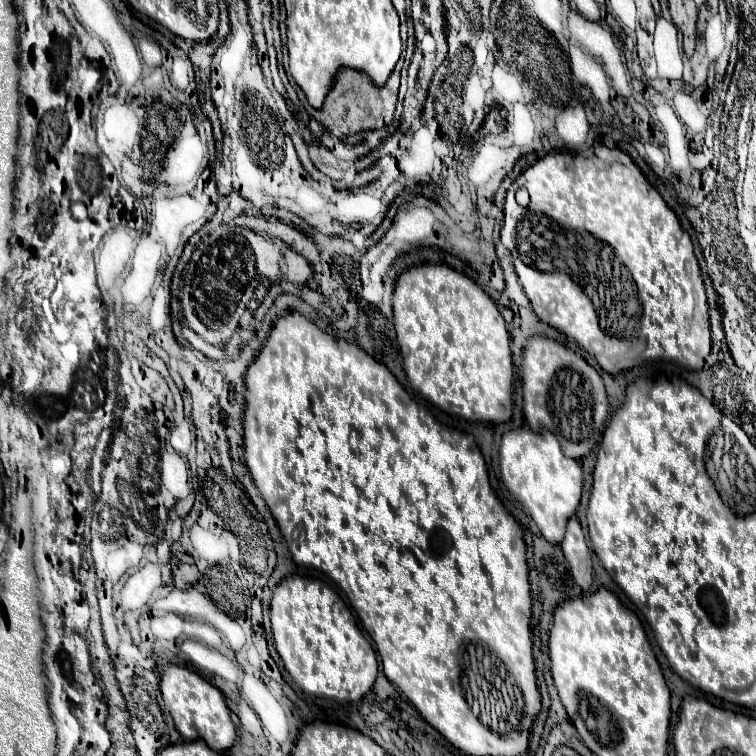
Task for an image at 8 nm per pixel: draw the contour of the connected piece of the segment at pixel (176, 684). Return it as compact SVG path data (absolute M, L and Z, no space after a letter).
M169 665L161 677L161 695L183 739L187 741L203 739L205 743L211 745L213 751L219 751L219 753L227 751L235 743L237 731L229 717L229 709L223 693L217 687L213 687L209 681L199 677L197 673L179 665Z

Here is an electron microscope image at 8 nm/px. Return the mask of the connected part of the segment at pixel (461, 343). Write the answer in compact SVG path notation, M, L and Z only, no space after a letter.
M419 265L397 277L393 323L411 387L449 415L503 423L513 409L509 333L485 291L449 265Z

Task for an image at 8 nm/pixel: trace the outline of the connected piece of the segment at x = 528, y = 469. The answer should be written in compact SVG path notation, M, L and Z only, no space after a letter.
M527 425L503 433L501 447L499 447L499 469L501 469L501 481L505 487L515 495L521 505L527 509L539 531L549 543L561 543L561 537L565 533L565 521L575 515L577 505L581 501L581 491L583 491L583 471L581 465L575 459L569 459L561 453L561 445L553 433L547 429L541 429L539 433L531 431Z

